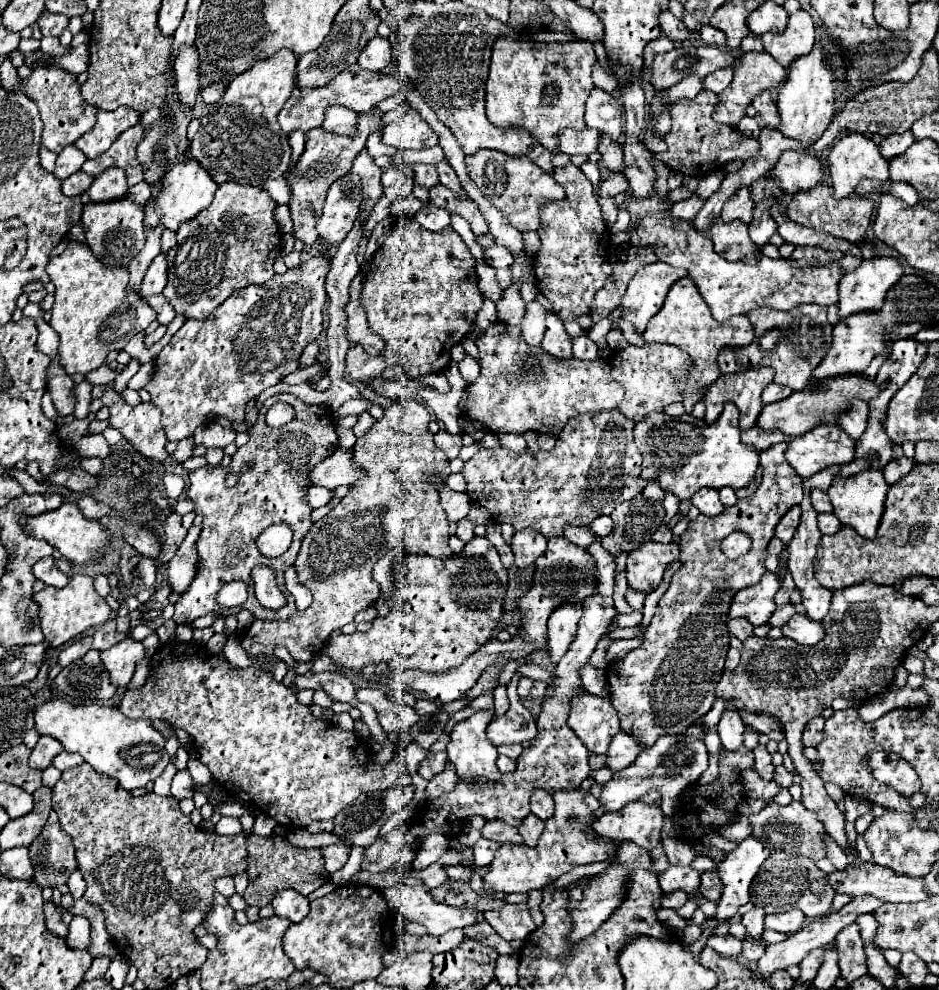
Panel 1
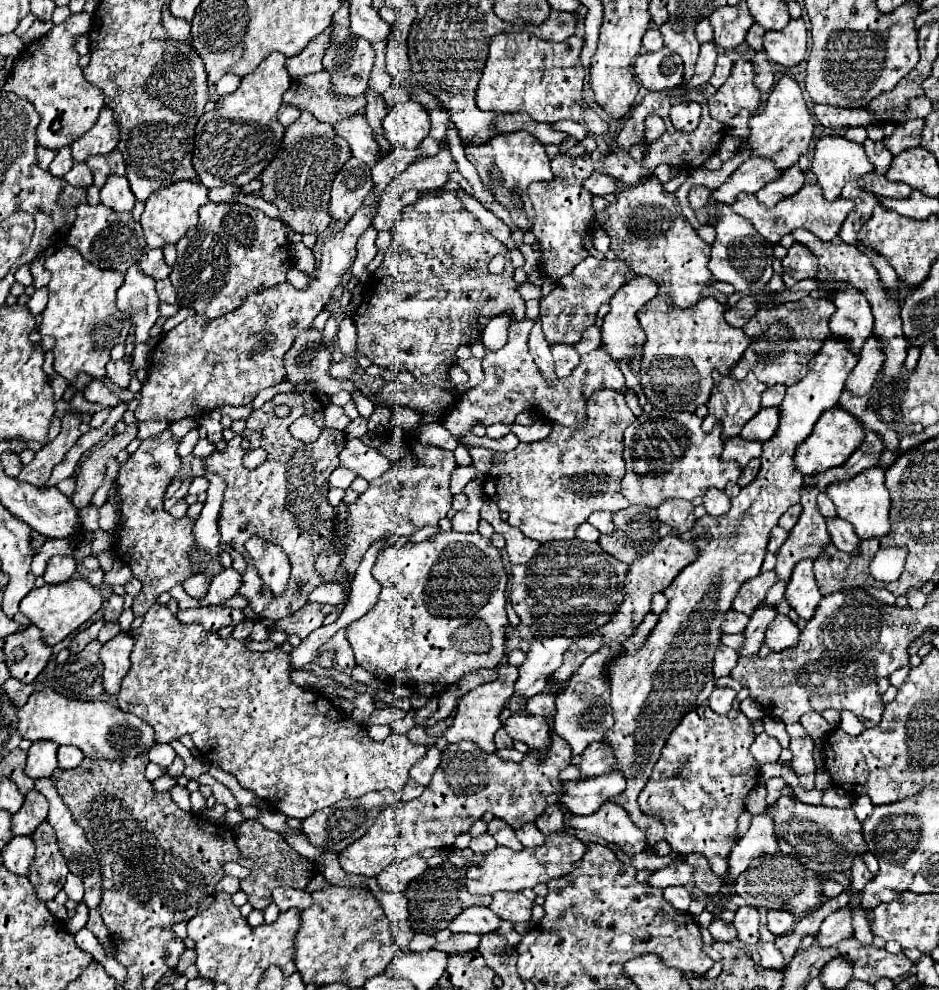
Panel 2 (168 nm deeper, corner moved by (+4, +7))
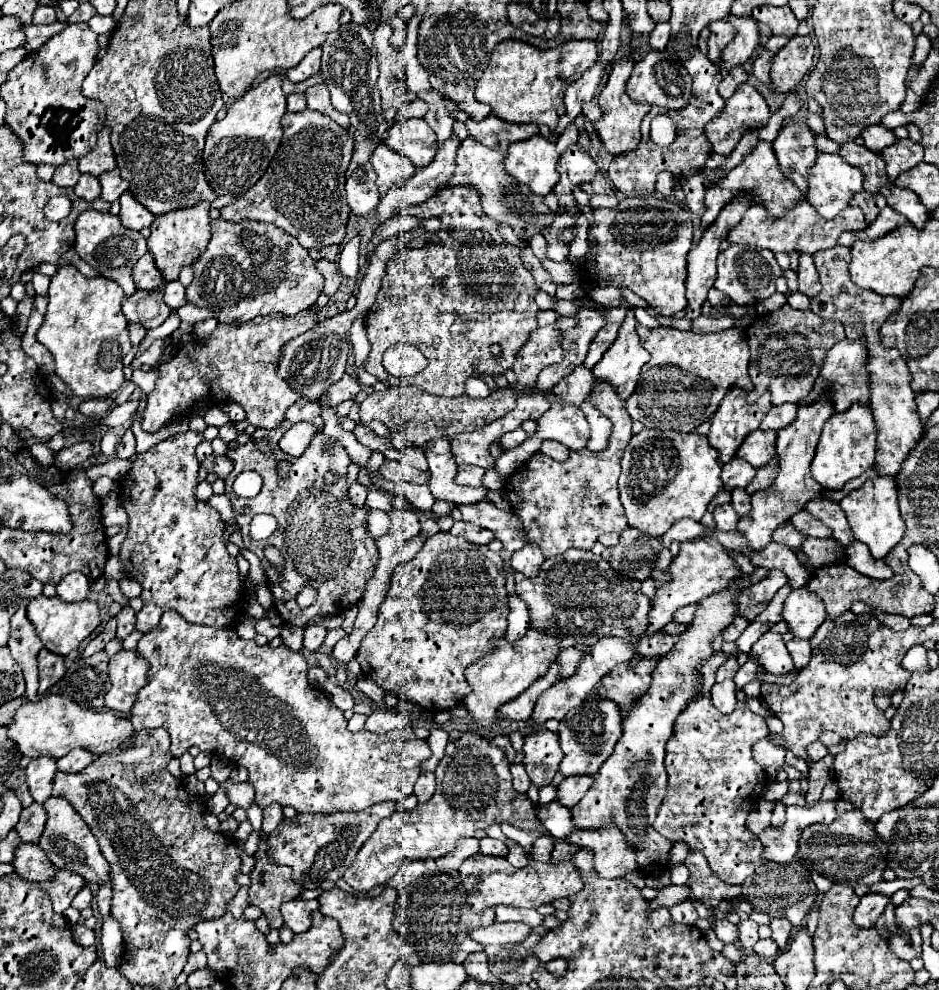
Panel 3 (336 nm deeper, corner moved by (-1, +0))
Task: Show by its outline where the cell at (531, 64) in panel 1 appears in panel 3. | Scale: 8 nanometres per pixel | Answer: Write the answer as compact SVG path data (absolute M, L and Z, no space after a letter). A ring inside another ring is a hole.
M509 39L495 45L491 63L483 77L477 81L475 97L479 103L485 103L493 113L509 123L535 123L547 125L555 131L559 123L557 109L563 105L567 87L577 81L589 67L595 65L599 53L595 41L569 41L553 49L537 49L529 43Z

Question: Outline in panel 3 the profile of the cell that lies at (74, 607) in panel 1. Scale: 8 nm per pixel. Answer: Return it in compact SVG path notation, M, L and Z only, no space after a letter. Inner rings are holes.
M37 597L37 599L29 601L27 617L35 625L35 631L37 631L39 639L43 641L43 645L51 653L57 653L57 655L69 655L101 623L99 607L91 599L83 599L81 603L67 603L59 597Z

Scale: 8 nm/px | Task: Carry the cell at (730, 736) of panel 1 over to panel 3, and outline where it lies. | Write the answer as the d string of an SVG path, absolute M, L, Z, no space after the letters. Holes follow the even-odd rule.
M727 679L727 681L723 681L723 683L715 683L715 685L713 685L713 689L711 689L711 701L713 701L713 705L715 705L721 713L729 715L731 711L735 711L735 705L737 705L735 693L737 693L735 683L733 683L731 679Z

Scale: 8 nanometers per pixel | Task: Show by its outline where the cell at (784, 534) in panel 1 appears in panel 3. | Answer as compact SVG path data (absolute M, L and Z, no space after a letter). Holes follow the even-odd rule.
M799 511L791 517L791 525L803 533L803 535L811 535L811 537L827 537L831 535L831 529L825 527L819 519L815 519L813 515L807 515L807 511Z

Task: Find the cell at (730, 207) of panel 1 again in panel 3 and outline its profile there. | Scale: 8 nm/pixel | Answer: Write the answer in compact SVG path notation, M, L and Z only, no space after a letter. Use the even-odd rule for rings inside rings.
M801 199L795 207L787 209L787 213L779 219L773 219L771 215L767 215L767 211L763 211L763 207L759 207L759 203L753 203L749 207L749 211L745 213L745 217L741 219L741 223L737 227L731 229L729 233L729 241L731 243L749 243L749 245L757 245L757 247L765 247L771 249L773 253L791 253L791 251L801 251L801 253L815 253L821 249L831 249L837 245L841 233L845 231L853 231L853 229L865 229L865 217L863 211L859 207L847 207L843 209L835 219L825 221L815 207L811 207L811 203L805 203L807 199Z

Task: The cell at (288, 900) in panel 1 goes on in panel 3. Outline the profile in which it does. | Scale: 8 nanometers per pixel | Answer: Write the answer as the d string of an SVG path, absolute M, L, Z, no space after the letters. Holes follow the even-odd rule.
M293 899L283 903L281 913L285 919L285 925L293 931L293 933L303 933L311 927L311 913L319 909L319 903L313 901L305 901L305 899Z

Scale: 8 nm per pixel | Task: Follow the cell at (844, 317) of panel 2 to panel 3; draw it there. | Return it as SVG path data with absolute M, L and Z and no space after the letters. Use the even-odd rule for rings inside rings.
M843 339L839 343L835 343L827 357L825 357L825 363L821 367L821 373L809 393L807 399L801 401L801 405L807 405L811 401L815 401L825 389L831 391L831 399L833 399L833 405L835 405L835 411L847 411L853 403L863 403L867 405L869 403L869 397L871 397L871 389L869 389L869 375L867 375L867 343L863 343L863 339Z

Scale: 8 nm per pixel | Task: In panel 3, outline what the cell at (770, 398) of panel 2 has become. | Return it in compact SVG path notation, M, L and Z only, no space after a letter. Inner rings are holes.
M783 403L783 405L775 405L771 407L771 411L765 415L761 429L775 429L779 431L781 427L787 427L797 415L797 405L793 403Z

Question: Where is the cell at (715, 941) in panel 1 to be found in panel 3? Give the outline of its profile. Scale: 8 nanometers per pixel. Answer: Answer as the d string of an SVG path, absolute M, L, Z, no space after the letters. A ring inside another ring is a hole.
M721 919L715 925L715 933L723 943L737 943L737 925L729 923L727 919Z

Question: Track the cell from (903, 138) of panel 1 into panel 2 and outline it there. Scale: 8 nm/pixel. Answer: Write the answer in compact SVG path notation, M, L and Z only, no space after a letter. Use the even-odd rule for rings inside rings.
M866 140L866 142L864 142L864 150L866 150L868 160L870 160L872 166L874 166L874 172L876 172L876 174L886 174L888 168L890 168L892 156L890 156L890 152L886 152L886 148L882 148L882 142Z

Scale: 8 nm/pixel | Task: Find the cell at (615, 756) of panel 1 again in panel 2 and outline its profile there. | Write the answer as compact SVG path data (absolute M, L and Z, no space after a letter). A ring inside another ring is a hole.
M604 742L588 744L582 752L582 760L576 764L580 768L580 780L586 780L590 776L602 776L608 774L614 766L614 754L610 752L610 746Z

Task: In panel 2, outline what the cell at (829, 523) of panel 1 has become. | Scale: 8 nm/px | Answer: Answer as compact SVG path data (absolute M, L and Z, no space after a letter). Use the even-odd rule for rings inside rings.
M838 518L826 520L826 522L828 522L828 532L832 536L832 544L850 556L858 556L860 540L858 540L854 528L850 528L850 524L846 524L844 520L838 520Z

